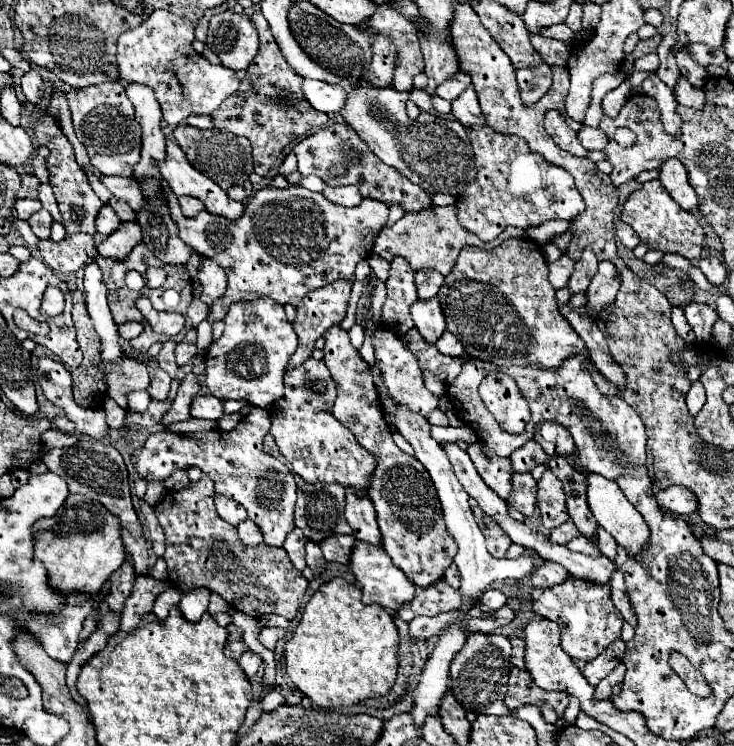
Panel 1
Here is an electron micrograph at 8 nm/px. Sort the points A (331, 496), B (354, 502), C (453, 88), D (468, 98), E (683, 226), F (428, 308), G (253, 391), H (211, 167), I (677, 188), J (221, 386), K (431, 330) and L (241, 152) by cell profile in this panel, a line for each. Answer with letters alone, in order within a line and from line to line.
A
B
C
D
E
F K
G J
H L
I

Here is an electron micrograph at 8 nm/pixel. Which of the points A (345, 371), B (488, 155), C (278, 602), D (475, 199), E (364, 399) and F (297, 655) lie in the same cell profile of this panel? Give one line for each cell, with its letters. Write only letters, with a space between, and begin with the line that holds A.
A E
B D
C
F

